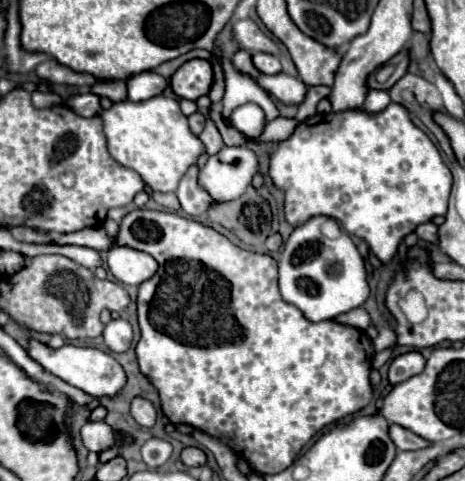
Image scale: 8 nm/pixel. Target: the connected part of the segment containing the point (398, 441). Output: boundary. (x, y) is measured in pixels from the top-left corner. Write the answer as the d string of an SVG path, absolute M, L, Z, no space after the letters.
M390 425L390 437L394 441L394 445L400 449L400 451L406 451L408 449L408 435L412 431L408 431L406 427L400 427L400 425Z

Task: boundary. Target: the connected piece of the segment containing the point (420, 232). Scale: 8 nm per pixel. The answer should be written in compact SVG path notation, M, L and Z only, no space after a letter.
M432 221L422 223L420 227L416 227L416 235L428 243L436 243L436 225Z

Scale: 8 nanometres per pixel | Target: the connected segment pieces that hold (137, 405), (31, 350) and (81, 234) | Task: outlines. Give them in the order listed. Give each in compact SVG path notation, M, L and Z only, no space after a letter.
M140 397L132 401L132 417L136 419L140 427L152 427L156 423L154 407L146 399L140 399Z
M28 339L28 355L30 359L34 359L46 373L74 385L74 387L80 387L82 391L90 393L92 397L104 397L104 395L116 395L124 383L126 383L126 375L124 375L124 369L120 367L120 363L100 351L100 349L94 349L94 347L76 347L76 345L64 345L60 349L52 349L50 345L46 343L40 343L36 339Z
M90 227L84 231L74 231L72 235L56 235L52 241L56 245L80 245L96 251L106 251L110 247L110 239L104 233L104 227Z

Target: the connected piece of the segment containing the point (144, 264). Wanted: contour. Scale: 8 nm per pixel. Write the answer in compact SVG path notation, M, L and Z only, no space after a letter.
M116 243L108 249L106 263L110 273L124 285L140 285L158 269L158 263L152 259L152 255Z

